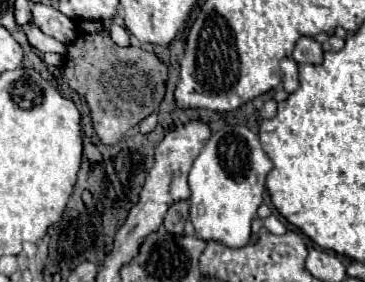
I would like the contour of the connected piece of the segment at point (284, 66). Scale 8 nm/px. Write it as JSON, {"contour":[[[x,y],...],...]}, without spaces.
{"contour":[[[283,59],[281,63],[281,75],[283,75],[283,87],[287,93],[293,93],[299,87],[299,73],[297,73],[297,63],[293,59]]]}

